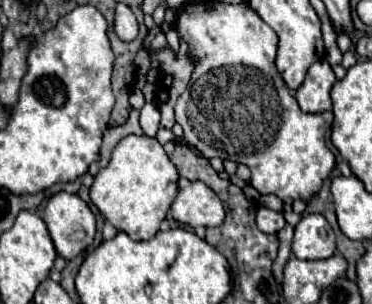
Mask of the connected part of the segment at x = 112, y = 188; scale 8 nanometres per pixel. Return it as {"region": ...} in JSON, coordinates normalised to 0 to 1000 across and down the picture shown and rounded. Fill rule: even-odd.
{"region":[[[339,447],[301,493],[301,520],[242,612],[242,658],[269,704],[355,789],[403,789],[478,638],[478,566],[419,454]]]}

